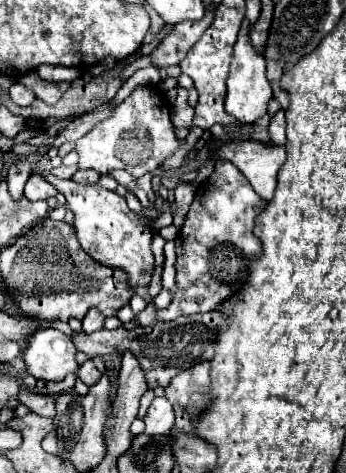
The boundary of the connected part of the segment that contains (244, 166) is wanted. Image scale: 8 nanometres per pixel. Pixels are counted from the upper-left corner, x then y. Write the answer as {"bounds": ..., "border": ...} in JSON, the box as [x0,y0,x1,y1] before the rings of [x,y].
{"bounds":[218,140,286,200],"border":[[[230,140],[218,148],[218,158],[228,160],[250,180],[262,200],[270,200],[276,190],[276,174],[284,164],[286,152],[282,146],[268,148],[252,140]]]}

